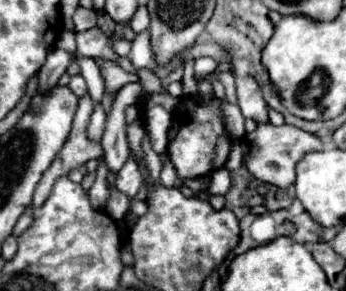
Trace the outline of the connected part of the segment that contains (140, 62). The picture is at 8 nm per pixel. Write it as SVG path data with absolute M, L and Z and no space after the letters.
M149 32L137 34L137 38L133 40L133 48L131 48L131 52L129 52L129 60L131 60L133 66L137 66L137 68L147 68L147 66L153 62L153 50L151 50Z

